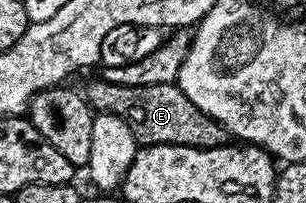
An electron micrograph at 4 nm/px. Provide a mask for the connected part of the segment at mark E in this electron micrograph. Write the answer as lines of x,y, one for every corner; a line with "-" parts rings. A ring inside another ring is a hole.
97,79
89,87
86,97
97,106
97,110
118,115
130,127
134,139
141,146
146,145
181,145
195,149
213,149
229,144
230,134
213,117
206,115
173,84
124,86
112,85
103,79

